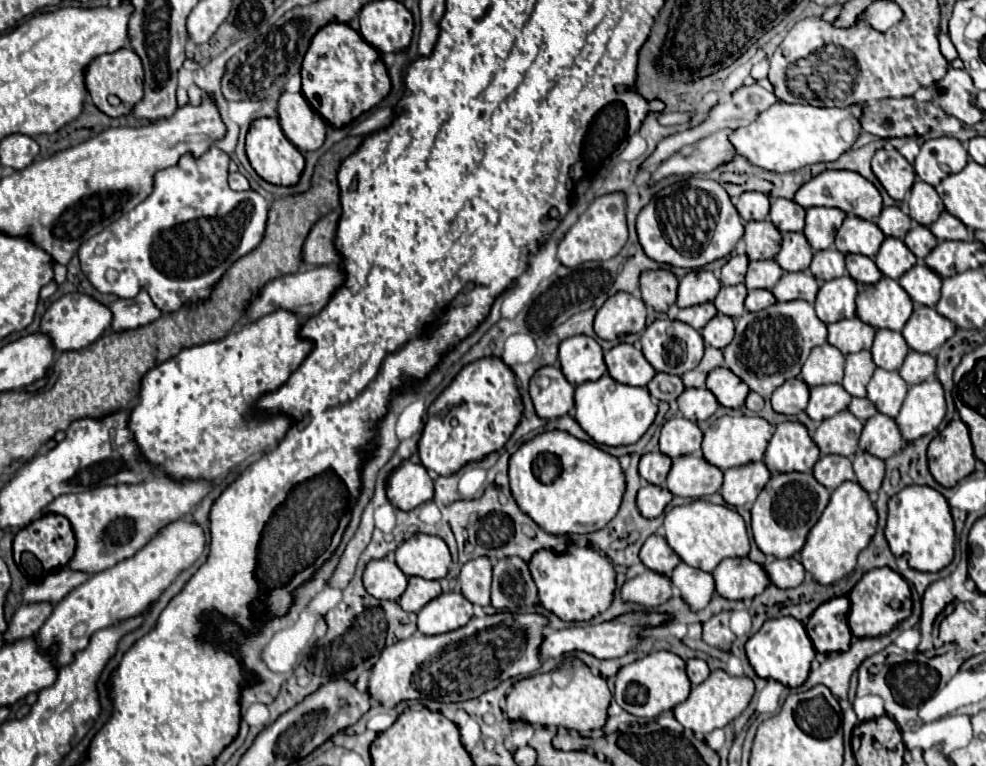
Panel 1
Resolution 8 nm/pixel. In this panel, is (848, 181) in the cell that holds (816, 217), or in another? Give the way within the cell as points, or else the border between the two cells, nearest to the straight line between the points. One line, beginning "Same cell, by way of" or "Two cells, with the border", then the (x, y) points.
Two cells, with the border (806, 211), (809, 208), (814, 207), (833, 207), (840, 208), (840, 211), (846, 212), (846, 215)

